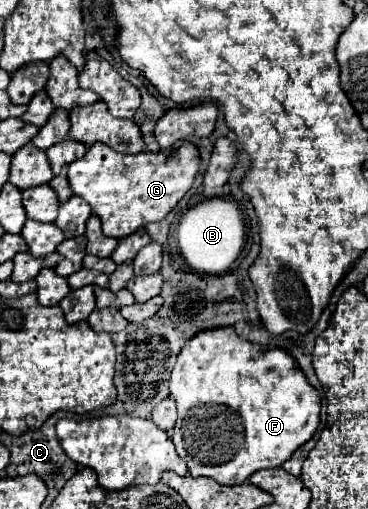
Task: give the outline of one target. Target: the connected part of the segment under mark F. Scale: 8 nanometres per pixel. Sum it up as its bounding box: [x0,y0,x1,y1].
[170,327,320,485]

